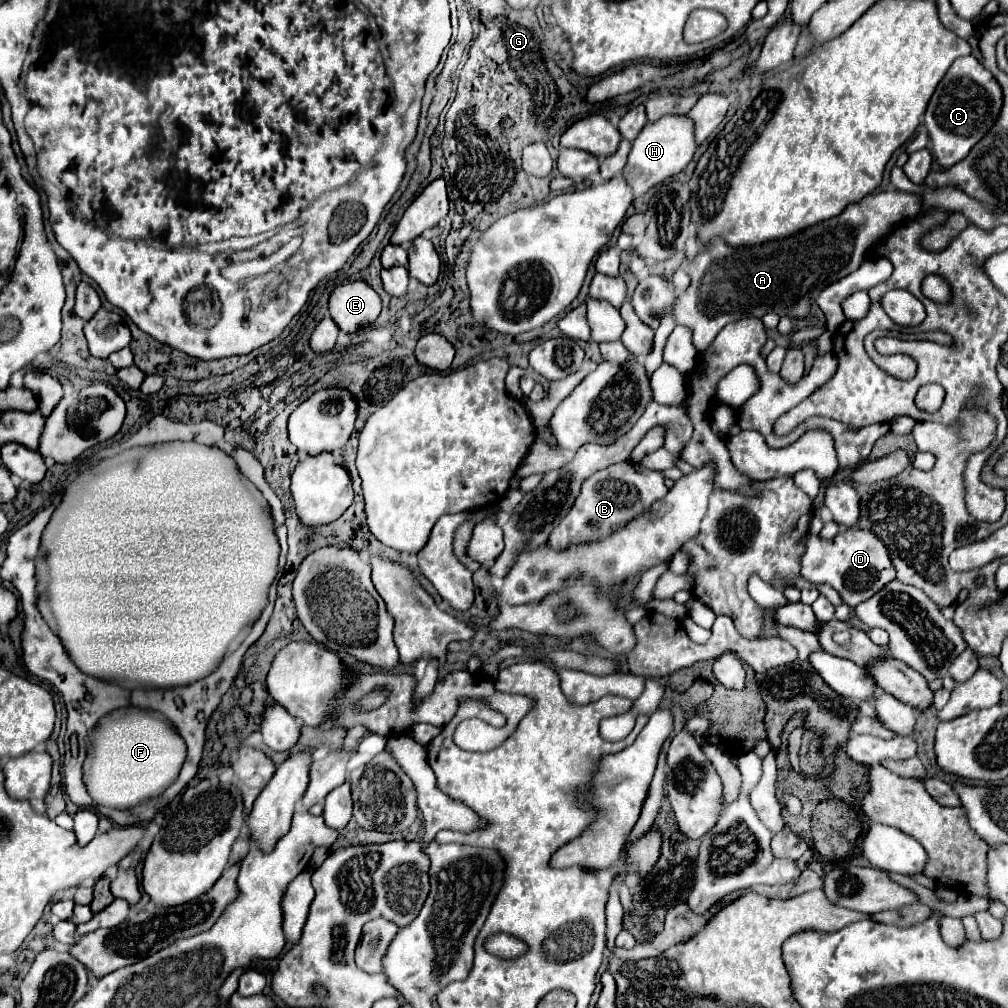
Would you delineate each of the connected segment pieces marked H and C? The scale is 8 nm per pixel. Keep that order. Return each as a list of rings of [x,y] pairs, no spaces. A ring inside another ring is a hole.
[[[665,116],[663,120],[657,120],[653,124],[649,122],[643,132],[639,132],[639,136],[633,140],[629,160],[623,170],[623,178],[631,186],[633,196],[639,198],[659,182],[679,174],[693,158],[695,148],[697,144],[693,138],[693,124],[687,116]]]
[[[973,56],[957,58],[941,78],[925,110],[925,128],[931,138],[931,152],[943,168],[961,162],[969,150],[991,130],[1003,106],[1003,90],[989,70]],[[981,128],[981,130],[979,130]]]

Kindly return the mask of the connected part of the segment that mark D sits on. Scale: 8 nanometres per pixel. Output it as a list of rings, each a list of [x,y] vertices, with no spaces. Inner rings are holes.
[[[847,528],[831,540],[809,534],[805,544],[807,550],[801,558],[801,576],[809,582],[831,584],[841,594],[843,602],[851,608],[869,600],[873,594],[877,594],[883,588],[883,584],[895,580],[895,568],[891,564],[889,550],[871,530]]]

